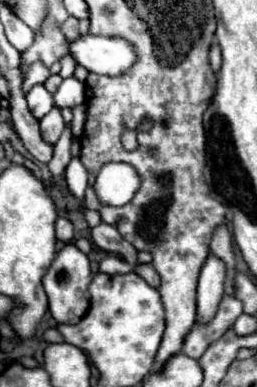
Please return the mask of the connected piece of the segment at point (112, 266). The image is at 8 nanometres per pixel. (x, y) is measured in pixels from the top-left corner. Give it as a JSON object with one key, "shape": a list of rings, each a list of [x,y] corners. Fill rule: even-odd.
{"shape":[[[107,255],[101,265],[99,265],[99,271],[101,273],[133,273],[135,267],[131,263],[127,263],[123,257],[119,255]]]}

